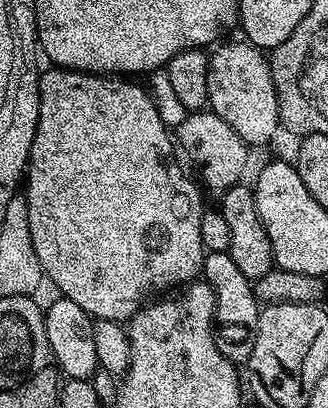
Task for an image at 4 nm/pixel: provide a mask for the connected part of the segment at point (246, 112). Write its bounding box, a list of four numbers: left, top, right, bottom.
[207,40,281,147]

